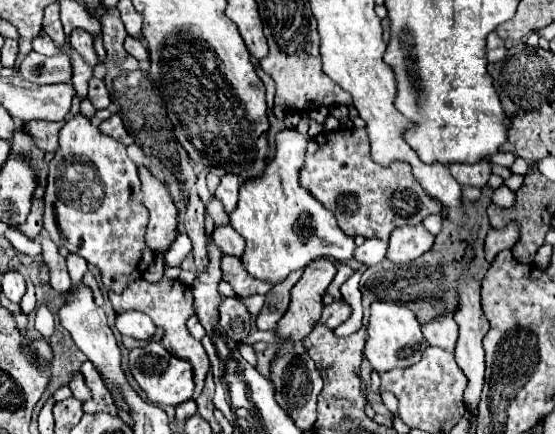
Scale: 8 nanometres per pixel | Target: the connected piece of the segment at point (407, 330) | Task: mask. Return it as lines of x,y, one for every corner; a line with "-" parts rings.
387,301
371,303
371,317
369,317
369,325
367,325
367,341
363,347
363,355
369,359
371,367
377,373
385,373
395,367
411,367
411,365
419,363
425,347
427,347
427,343
423,341
421,325
413,311
409,311
407,307
401,307
397,303
387,303

